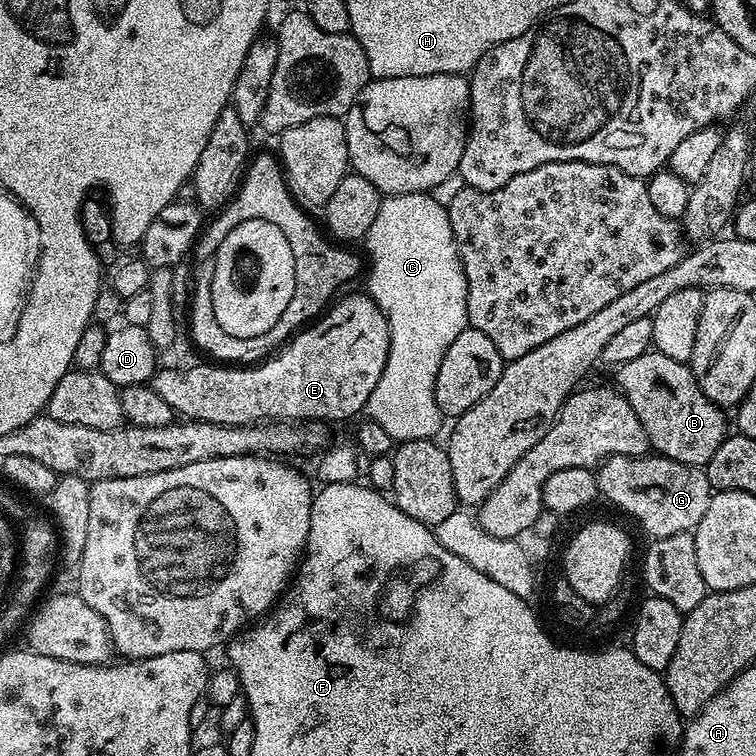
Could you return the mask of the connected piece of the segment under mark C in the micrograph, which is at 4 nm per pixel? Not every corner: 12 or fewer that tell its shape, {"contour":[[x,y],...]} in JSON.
{"contour":[[385,195],[362,241],[390,350],[367,419],[431,440],[468,323],[447,207]]}

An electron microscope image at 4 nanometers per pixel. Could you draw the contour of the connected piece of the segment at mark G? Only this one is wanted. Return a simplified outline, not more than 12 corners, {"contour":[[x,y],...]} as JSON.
{"contour":[[612,456],[599,495],[652,538],[692,532],[714,491],[703,467]]}

